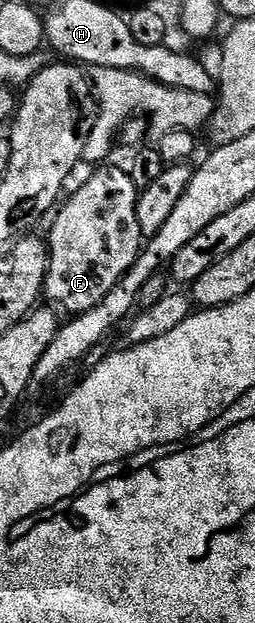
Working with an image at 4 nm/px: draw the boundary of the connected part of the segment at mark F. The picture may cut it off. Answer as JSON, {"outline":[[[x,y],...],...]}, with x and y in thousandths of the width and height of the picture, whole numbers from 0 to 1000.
{"outline":[[[396,265],[376,270],[369,283],[325,303],[282,316],[247,334],[247,342],[212,358],[184,379],[192,398],[192,430],[176,440],[173,478],[212,494],[243,501],[275,499],[275,507],[322,506],[341,496],[373,496],[467,457],[467,451],[529,425],[537,411],[549,409],[561,395],[561,379],[545,368],[545,348],[537,347],[537,315],[545,303],[514,291],[502,273],[478,268],[427,268]]]}

